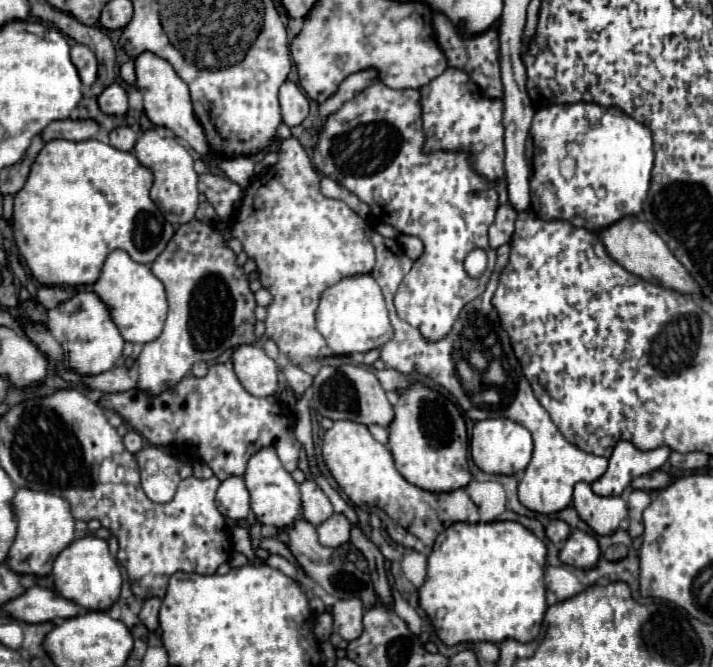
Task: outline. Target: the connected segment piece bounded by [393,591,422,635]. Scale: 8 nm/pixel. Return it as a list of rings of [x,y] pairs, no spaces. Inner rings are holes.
[[[394,591],[393,596],[395,599],[395,613],[407,623],[411,632],[416,635],[419,635],[421,633],[421,617],[418,615],[416,610],[399,593]]]

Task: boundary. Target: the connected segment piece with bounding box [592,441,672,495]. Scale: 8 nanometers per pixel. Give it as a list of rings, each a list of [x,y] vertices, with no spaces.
[[[620,441],[614,447],[610,457],[608,471],[592,483],[592,491],[596,495],[622,495],[626,487],[630,487],[632,479],[640,475],[648,475],[670,459],[668,447],[658,447],[654,451],[638,451],[630,441]]]

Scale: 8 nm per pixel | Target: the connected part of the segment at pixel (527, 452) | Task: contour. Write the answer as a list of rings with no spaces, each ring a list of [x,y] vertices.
[[[486,419],[478,421],[474,425],[474,431],[470,438],[470,456],[472,461],[486,473],[502,473],[502,475],[514,475],[518,471],[524,471],[532,457],[532,435],[522,425],[510,421],[510,419]]]

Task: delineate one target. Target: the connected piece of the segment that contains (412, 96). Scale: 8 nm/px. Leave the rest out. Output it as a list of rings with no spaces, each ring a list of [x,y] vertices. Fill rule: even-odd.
[[[380,79],[370,83],[352,101],[328,117],[326,125],[318,133],[318,147],[314,149],[314,165],[320,173],[336,179],[350,189],[360,201],[364,201],[372,215],[398,229],[404,235],[414,235],[424,243],[424,253],[414,261],[410,273],[402,279],[394,305],[406,323],[416,327],[430,343],[444,339],[460,317],[460,311],[484,293],[490,273],[496,265],[496,251],[488,245],[488,227],[496,219],[498,193],[496,183],[482,177],[470,163],[468,151],[424,151],[426,135],[422,131],[422,105],[418,89],[394,91]],[[472,249],[484,249],[488,255],[488,267],[480,277],[470,277],[464,269],[464,259]]]

